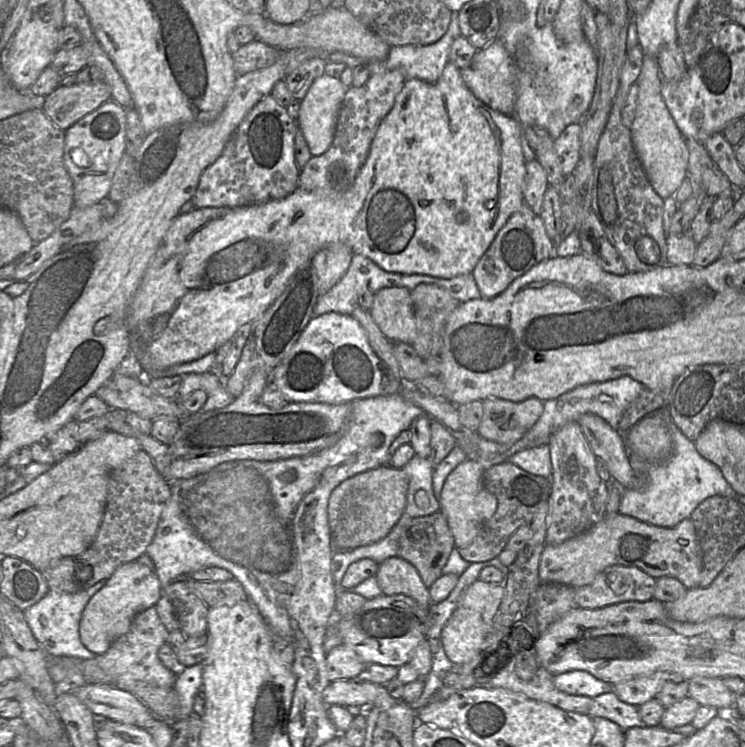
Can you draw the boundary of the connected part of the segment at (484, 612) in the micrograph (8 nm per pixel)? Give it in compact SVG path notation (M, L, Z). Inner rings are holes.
M477 579L460 597L457 607L442 629L441 641L449 660L460 665L473 659L482 648L490 631L493 619L505 595L503 584L494 584Z

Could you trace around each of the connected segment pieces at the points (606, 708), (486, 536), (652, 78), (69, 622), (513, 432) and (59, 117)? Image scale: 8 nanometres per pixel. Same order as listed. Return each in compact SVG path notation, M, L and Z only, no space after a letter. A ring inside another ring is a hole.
M613 691L592 698L587 714L608 719L623 731L632 727L647 727L639 716L638 707L623 702Z
M503 462L486 469L484 486L497 500L494 514L486 521L472 543L459 549L461 557L470 562L486 562L499 556L506 548L512 534L522 525L530 525L543 502L548 502L552 483L550 478L536 476L526 472L517 465Z
M644 55L637 84L636 115L630 128L632 142L649 182L657 194L666 199L675 194L687 177L689 152L686 140L662 98L662 76L657 58Z
M99 581L87 590L73 594L49 590L42 599L23 612L26 623L34 638L48 656L76 657L85 660L98 657L81 642L79 627L85 606L105 583L106 581Z
M531 397L522 402L486 399L478 433L485 439L511 444L521 439L539 420L544 402Z
M106 82L59 85L45 96L43 110L52 123L65 131L79 119L111 99Z

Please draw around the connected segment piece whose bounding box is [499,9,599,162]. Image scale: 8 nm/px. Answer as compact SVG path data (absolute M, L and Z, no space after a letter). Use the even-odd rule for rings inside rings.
M526 12L519 21L501 16L499 39L507 52L514 58L517 68L517 98L514 116L521 122L522 153L525 162L536 158L524 134L524 125L537 125L547 130L556 140L565 128L580 123L588 111L598 77L598 54L586 38L565 43L558 39L553 30L553 20L548 26L537 25L537 13ZM578 96L581 104L575 107L573 99Z

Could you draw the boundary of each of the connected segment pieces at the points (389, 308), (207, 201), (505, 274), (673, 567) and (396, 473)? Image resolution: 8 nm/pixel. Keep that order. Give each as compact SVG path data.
M404 287L380 289L374 295L369 312L391 342L413 343L417 327L410 290Z
M272 94L261 99L245 116L221 155L202 173L193 200L195 208L246 207L282 199L299 187L300 168L295 160L296 120Z
M524 202L498 231L472 271L481 296L493 298L499 295L533 265L554 256L554 249L554 241L548 236L541 216L535 214Z
M619 512L605 515L588 531L559 545L546 545L540 558L539 578L542 583L556 583L577 588L590 584L600 572L613 565L636 567L653 578L670 576L679 580L686 589L699 587L702 557L691 519L684 519L675 527L664 528L622 515Z
M389 465L359 473L339 484L328 502L332 546L338 550L353 550L386 537L403 514L408 484L406 472Z

